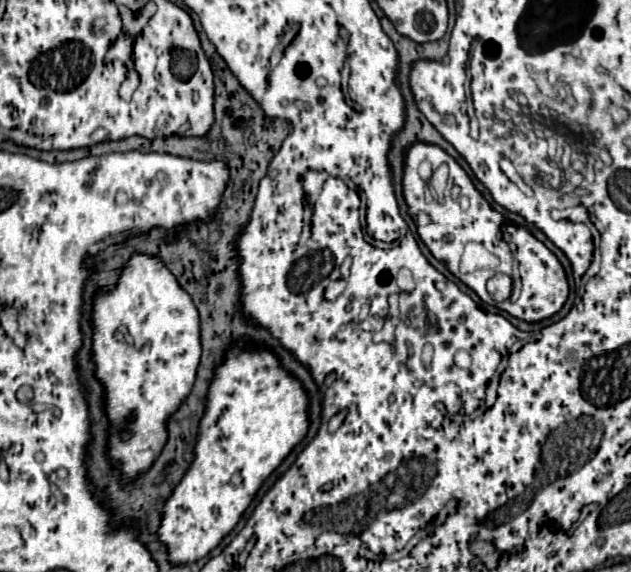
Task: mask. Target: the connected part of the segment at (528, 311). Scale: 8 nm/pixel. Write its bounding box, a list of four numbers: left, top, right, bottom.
[498,225,568,323]

